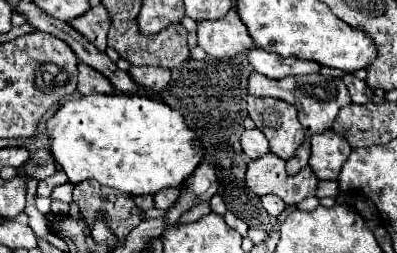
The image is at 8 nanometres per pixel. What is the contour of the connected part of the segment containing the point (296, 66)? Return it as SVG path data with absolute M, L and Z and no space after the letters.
M261 48L249 50L247 60L255 68L255 72L259 72L267 78L273 78L273 80L281 80L285 76L317 74L321 70L321 66L317 62L299 60L299 58L283 58L279 54L271 54L271 52L265 52Z

